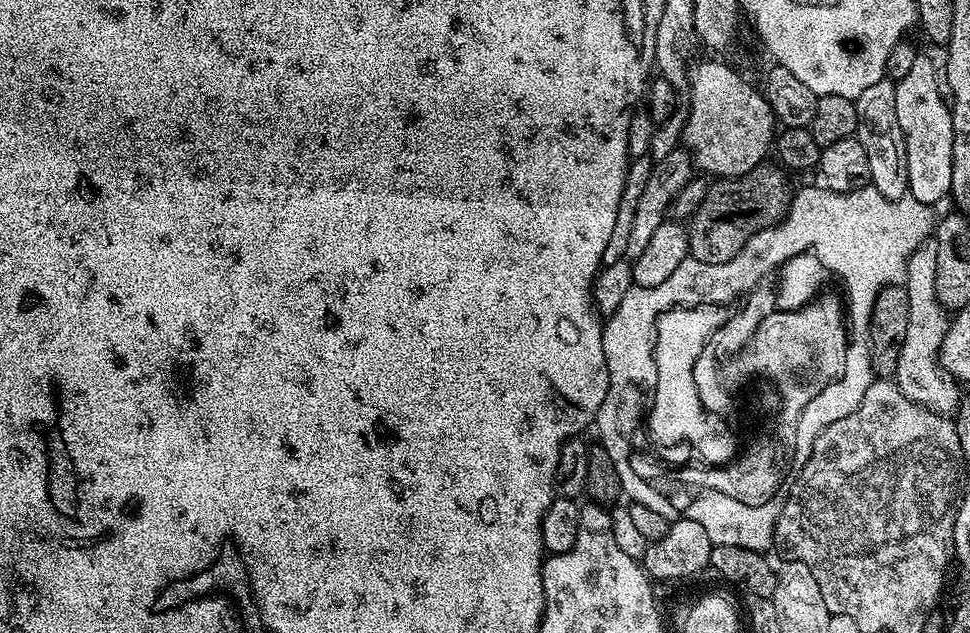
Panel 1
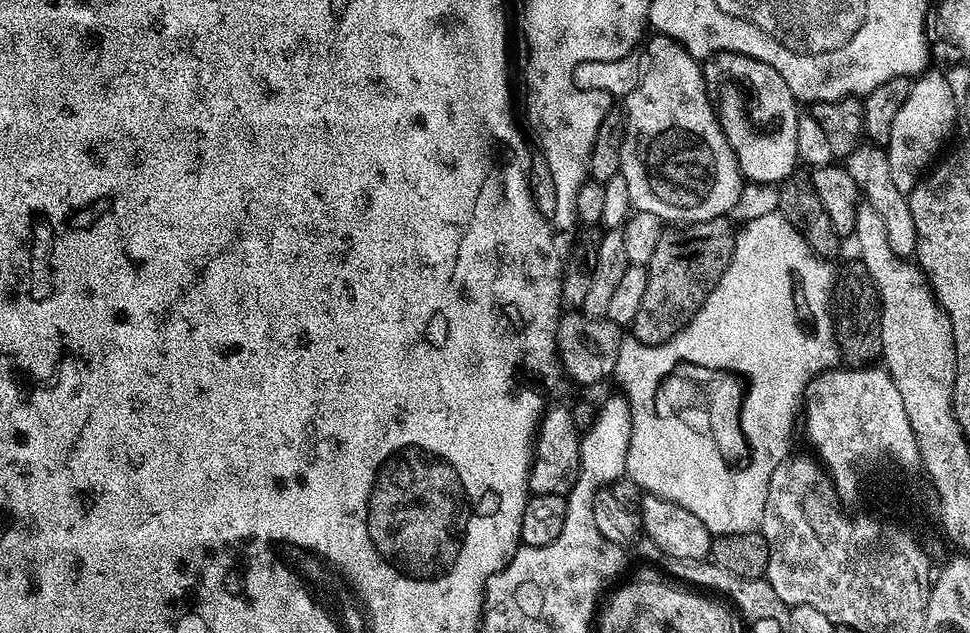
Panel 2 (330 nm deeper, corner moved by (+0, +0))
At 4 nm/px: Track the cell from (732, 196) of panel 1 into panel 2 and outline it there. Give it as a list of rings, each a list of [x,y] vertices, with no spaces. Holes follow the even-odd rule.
[[[719,216],[679,230],[661,231],[658,247],[647,264],[646,295],[630,325],[631,335],[643,344],[665,344],[688,327],[722,274],[730,266],[737,229],[731,219]]]

